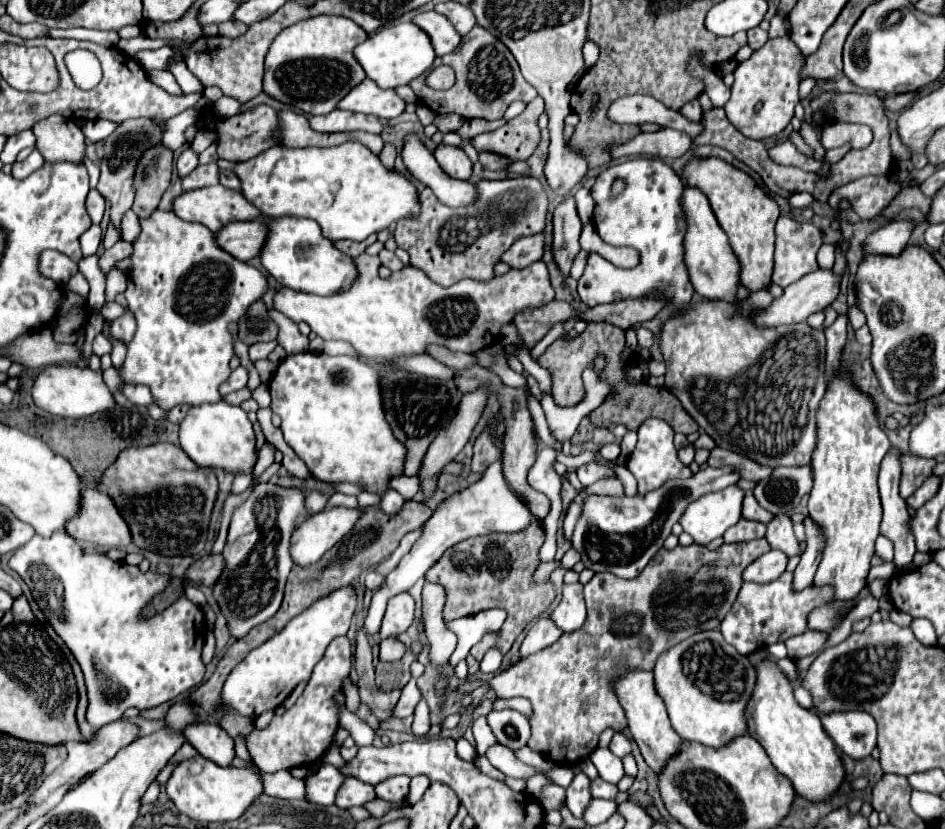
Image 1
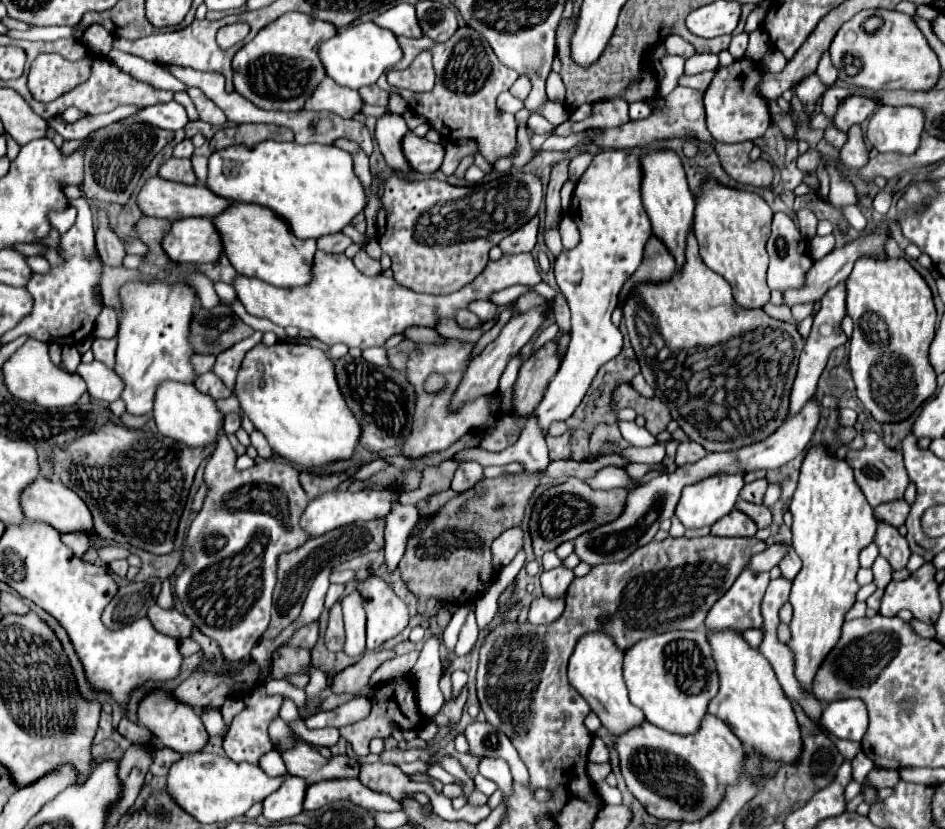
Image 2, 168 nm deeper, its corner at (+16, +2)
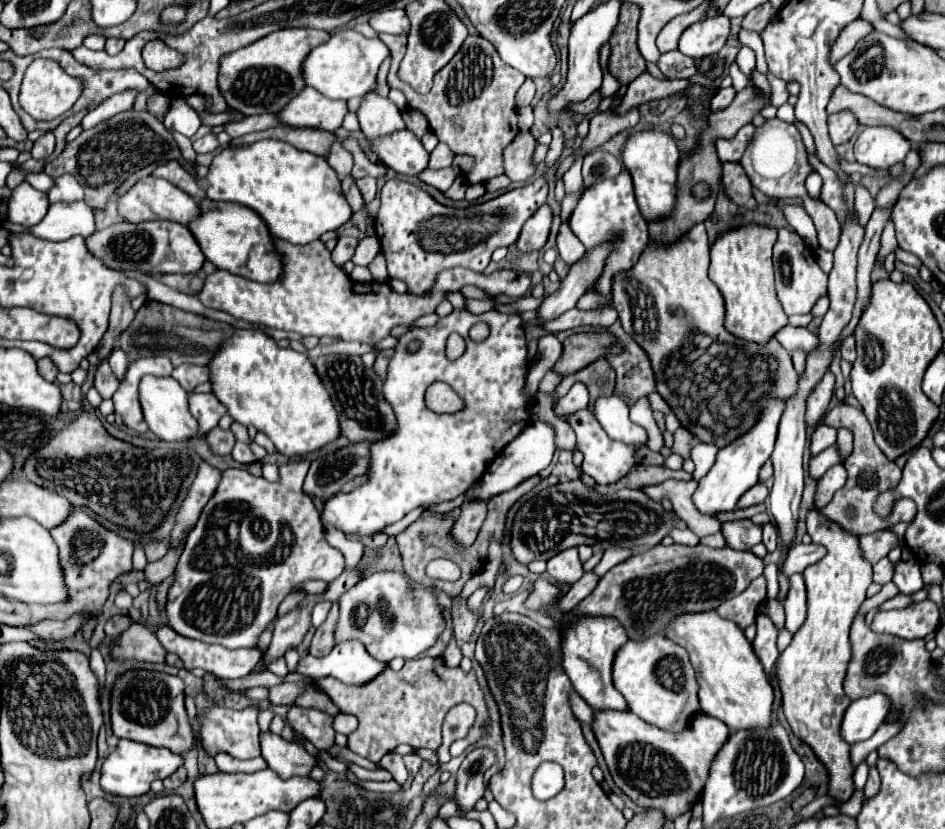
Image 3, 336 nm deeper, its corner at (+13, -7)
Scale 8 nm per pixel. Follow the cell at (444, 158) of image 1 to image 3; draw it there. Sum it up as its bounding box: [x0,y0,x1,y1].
[371,129,429,175]

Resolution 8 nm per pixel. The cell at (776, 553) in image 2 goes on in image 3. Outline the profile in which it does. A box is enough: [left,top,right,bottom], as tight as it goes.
[779,543,825,575]

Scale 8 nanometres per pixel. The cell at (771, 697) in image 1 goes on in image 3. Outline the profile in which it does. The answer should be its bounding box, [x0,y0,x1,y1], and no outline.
[665,611,775,733]

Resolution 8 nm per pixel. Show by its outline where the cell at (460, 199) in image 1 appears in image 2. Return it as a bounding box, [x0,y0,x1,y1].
[374,112,412,172]

